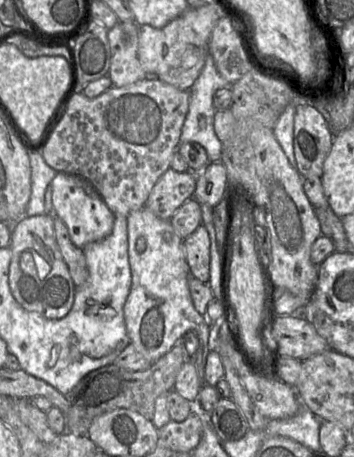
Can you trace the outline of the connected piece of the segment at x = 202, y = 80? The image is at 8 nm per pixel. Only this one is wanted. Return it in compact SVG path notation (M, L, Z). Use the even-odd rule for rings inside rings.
M208 45L208 54L205 60L204 67L199 77L190 88L189 108L181 129L180 143L199 143L206 150L210 162L221 161L222 153L222 142L216 136L213 125L214 114L216 112L213 106L213 95L219 88L232 87L232 84L233 83L229 83L219 74L216 68L215 61L212 55L209 53Z

